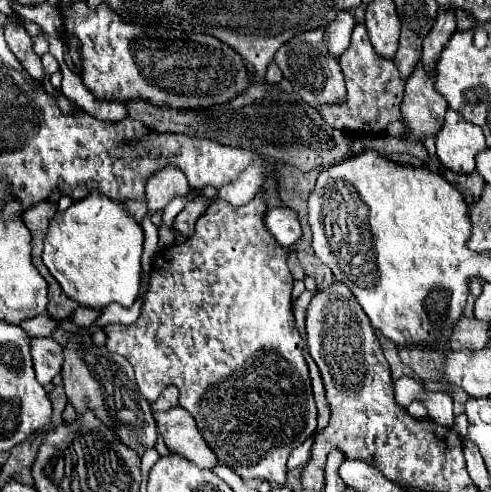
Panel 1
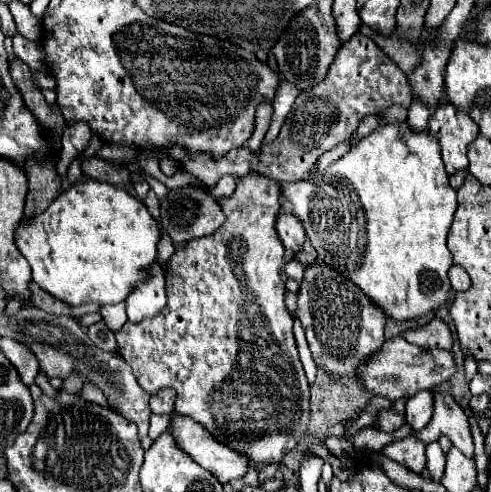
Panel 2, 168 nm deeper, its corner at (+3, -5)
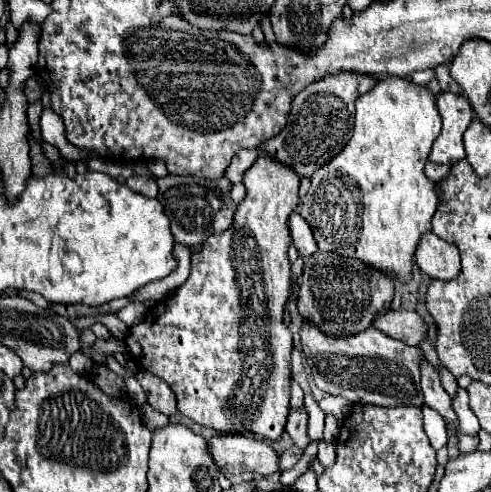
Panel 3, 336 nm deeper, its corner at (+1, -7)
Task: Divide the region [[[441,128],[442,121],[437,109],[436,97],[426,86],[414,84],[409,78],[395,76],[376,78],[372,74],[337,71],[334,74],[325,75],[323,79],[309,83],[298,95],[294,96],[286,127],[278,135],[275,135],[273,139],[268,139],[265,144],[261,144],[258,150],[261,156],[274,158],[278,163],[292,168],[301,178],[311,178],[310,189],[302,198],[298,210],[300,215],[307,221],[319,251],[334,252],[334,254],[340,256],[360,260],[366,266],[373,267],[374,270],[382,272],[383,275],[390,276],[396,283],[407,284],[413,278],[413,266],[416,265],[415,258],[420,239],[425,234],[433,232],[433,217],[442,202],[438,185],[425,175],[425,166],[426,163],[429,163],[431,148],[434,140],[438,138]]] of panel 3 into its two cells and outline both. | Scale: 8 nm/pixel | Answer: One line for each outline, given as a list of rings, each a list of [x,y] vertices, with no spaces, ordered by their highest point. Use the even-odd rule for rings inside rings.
[[[337,71],[325,78],[309,83],[291,103],[286,127],[258,148],[263,157],[274,158],[278,163],[292,168],[297,175],[310,177],[336,157],[353,135],[355,102],[360,95],[370,91],[379,82],[372,74]]]
[[[385,76],[379,78],[379,82],[370,91],[360,95],[355,102],[355,124],[352,138],[346,143],[344,149],[333,157],[324,167],[320,167],[311,176],[311,185],[308,193],[302,198],[299,205],[300,215],[307,221],[313,237],[317,243],[318,250],[323,252],[334,252],[340,256],[360,260],[366,266],[373,267],[374,270],[388,275],[395,282],[407,284],[413,278],[413,266],[415,266],[416,253],[419,247],[420,239],[425,234],[433,232],[433,217],[440,207],[442,198],[439,193],[438,185],[432,179],[425,175],[426,163],[429,163],[429,156],[434,140],[438,138],[441,132],[442,121],[436,105],[436,97],[427,89],[426,86],[417,85],[410,81],[409,78],[395,76]]]

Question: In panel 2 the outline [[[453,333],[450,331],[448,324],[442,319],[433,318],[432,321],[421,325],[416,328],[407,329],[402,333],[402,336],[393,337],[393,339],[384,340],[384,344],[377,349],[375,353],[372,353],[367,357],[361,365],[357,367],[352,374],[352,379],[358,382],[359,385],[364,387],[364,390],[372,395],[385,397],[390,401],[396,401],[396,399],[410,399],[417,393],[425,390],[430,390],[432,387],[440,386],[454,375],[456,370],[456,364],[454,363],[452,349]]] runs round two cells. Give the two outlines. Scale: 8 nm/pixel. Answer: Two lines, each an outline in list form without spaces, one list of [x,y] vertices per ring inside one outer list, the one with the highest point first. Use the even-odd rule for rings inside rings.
[[[433,318],[432,321],[416,328],[407,329],[402,333],[402,338],[424,349],[440,348],[444,350],[452,349],[453,333],[450,331],[448,324],[442,319]]]
[[[397,336],[393,337],[393,339],[384,340],[384,344],[380,346],[380,349],[370,354],[369,357],[357,367],[352,374],[352,379],[358,382],[359,385],[362,385],[368,393],[372,393],[372,395],[380,395],[380,397],[385,397],[393,402],[396,401],[396,399],[402,399],[402,397],[410,399],[410,397],[416,396],[417,393],[430,390],[432,387],[435,388],[449,381],[457,367],[452,354],[450,350],[417,347],[416,345],[412,345],[412,343],[408,343],[408,341],[404,340],[401,336]]]

